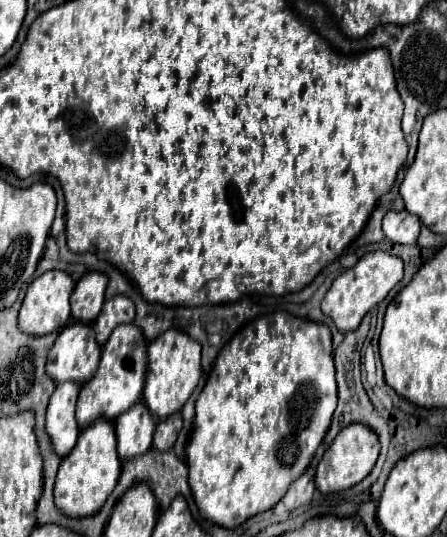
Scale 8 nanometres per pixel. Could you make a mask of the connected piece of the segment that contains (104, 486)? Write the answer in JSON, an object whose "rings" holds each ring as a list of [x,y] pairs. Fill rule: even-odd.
{"rings":[[[95,420],[83,428],[79,442],[69,456],[61,460],[55,482],[55,506],[69,518],[87,518],[101,510],[121,474],[121,460],[115,450],[115,428],[107,420]]]}

